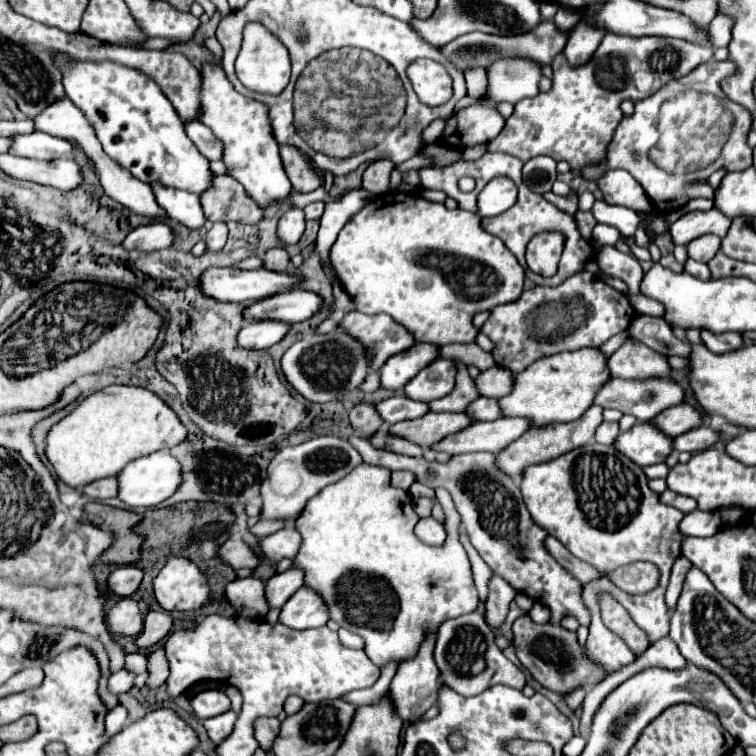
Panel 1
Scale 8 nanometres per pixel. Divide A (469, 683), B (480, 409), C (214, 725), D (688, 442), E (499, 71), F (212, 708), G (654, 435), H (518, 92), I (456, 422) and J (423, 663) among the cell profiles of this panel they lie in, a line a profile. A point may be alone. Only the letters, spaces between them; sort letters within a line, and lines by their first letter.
A
B
C
D
E H
F
G
I
J

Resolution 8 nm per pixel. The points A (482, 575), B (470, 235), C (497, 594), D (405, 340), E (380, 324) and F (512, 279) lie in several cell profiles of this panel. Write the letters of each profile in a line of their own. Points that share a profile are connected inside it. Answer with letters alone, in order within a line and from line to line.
A
B F
C
D E

